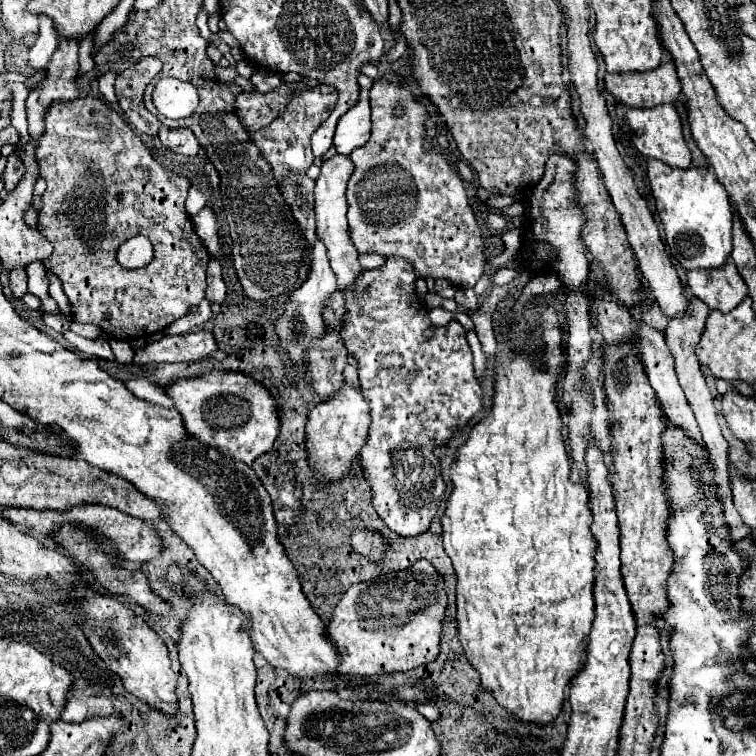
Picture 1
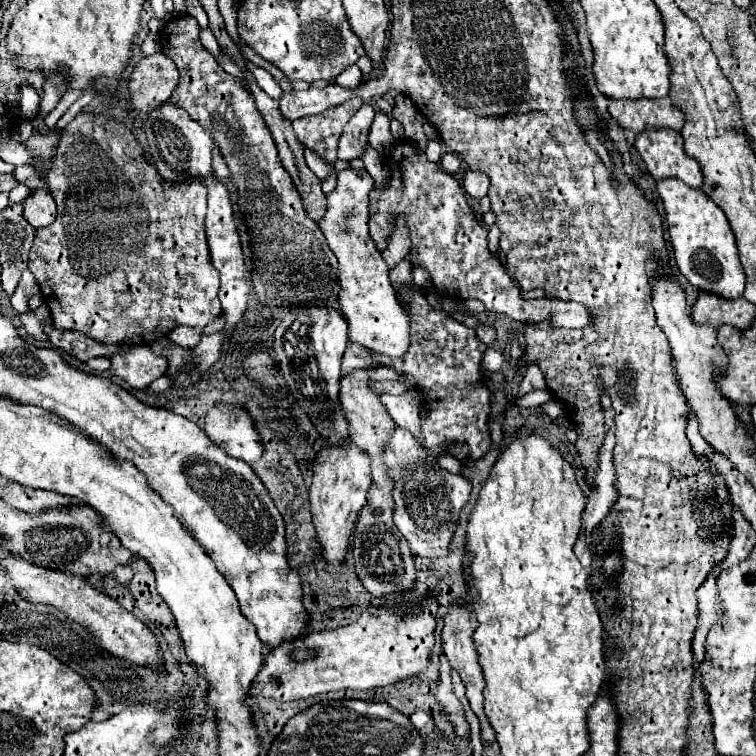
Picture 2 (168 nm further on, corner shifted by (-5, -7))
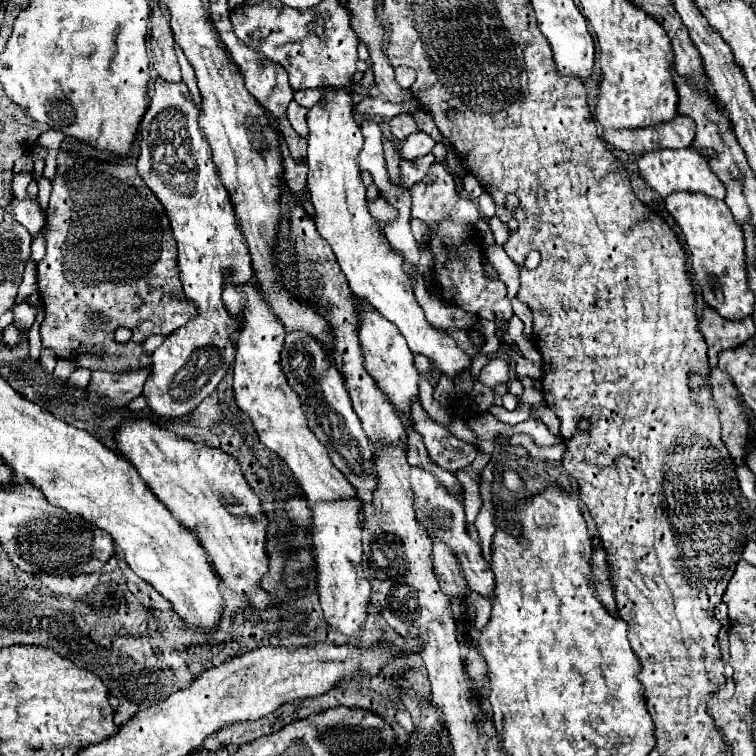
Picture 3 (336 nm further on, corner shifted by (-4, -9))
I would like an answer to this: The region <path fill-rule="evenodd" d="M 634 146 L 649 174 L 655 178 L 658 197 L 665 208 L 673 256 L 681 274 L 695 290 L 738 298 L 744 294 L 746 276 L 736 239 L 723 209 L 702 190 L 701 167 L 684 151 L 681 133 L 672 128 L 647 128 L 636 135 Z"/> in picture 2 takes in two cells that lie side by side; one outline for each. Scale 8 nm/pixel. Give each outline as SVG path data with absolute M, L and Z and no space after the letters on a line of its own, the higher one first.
M647 128L636 135L634 146L647 167L647 171L655 178L655 181L671 177L677 178L693 188L702 188L704 179L701 167L684 151L684 142L680 131L672 128Z
M669 177L656 181L656 189L665 208L670 246L681 274L695 290L706 290L731 299L743 295L746 276L733 229L723 209L717 206L702 188L693 188L677 178Z

